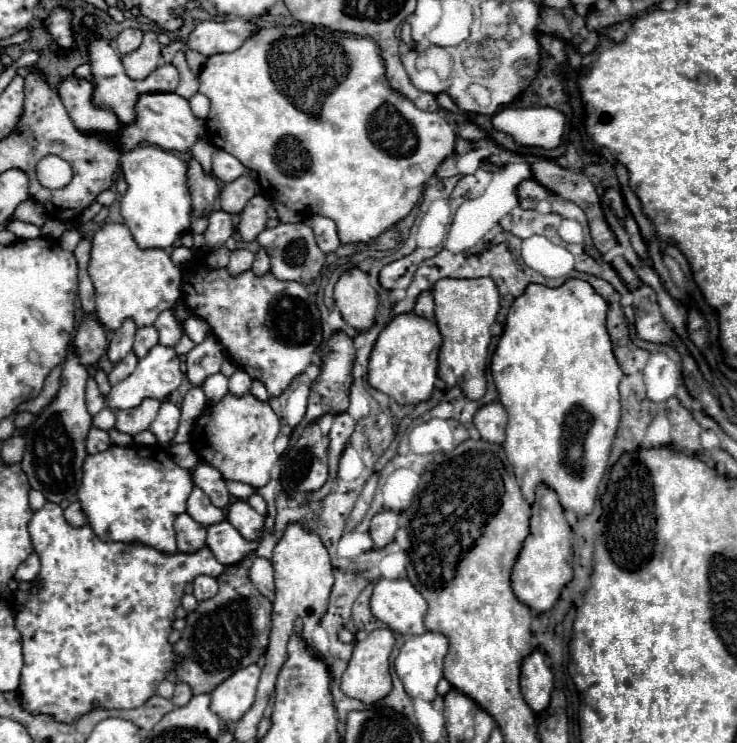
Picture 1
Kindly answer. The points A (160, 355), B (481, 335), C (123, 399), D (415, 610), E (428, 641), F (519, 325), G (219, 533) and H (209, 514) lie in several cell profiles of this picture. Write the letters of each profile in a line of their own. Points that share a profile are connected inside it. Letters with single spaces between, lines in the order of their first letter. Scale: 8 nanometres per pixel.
A C
B
D
E
F
G
H

